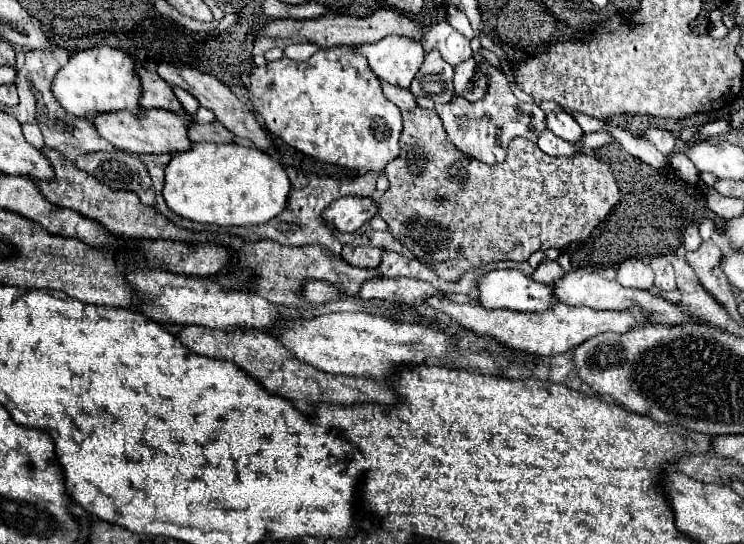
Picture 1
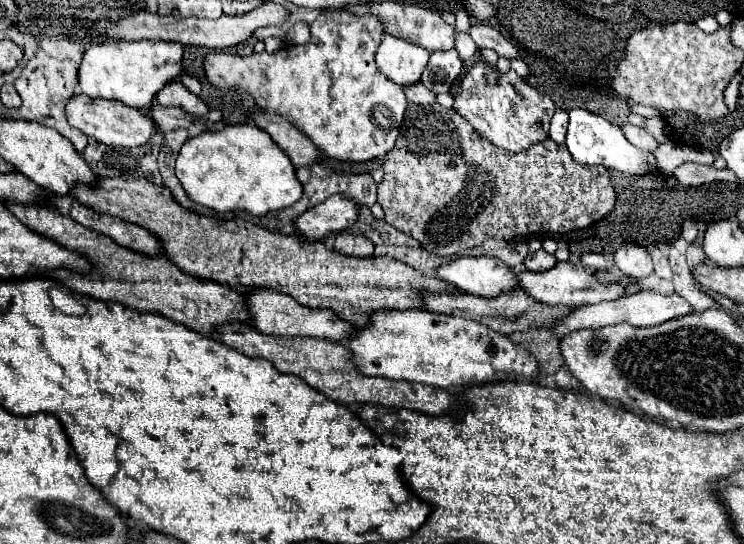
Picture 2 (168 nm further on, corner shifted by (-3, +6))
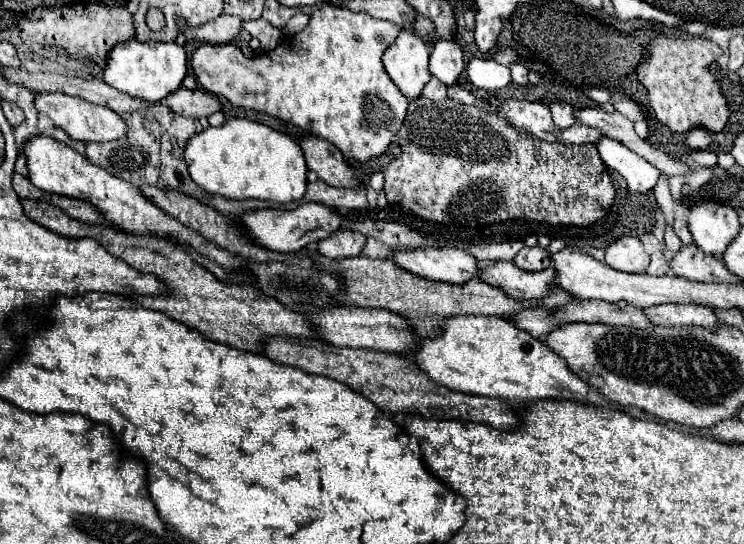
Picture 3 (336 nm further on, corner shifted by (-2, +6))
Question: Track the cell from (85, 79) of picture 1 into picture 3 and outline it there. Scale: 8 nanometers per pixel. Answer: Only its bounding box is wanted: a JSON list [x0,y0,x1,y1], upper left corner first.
[102,41,186,103]

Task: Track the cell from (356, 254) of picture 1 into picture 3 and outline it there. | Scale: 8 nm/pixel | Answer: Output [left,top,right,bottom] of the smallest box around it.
[316,231,366,259]

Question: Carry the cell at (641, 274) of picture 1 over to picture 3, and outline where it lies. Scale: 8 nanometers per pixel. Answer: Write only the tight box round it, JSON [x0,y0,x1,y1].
[606,237,650,273]

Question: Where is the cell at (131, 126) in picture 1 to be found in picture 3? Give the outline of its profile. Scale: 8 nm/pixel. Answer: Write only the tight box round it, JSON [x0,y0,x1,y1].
[36,93,128,143]

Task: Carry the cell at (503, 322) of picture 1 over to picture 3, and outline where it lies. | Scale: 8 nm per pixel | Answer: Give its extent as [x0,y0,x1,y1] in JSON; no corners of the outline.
[642,303,718,329]

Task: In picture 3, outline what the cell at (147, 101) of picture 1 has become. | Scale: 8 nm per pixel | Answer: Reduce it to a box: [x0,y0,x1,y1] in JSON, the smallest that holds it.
[166,87,220,119]

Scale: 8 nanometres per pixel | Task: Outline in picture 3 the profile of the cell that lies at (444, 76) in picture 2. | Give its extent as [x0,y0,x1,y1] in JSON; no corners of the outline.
[430,39,464,87]

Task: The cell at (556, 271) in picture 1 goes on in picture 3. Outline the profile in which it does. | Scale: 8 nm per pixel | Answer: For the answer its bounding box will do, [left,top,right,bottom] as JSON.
[514,245,552,271]

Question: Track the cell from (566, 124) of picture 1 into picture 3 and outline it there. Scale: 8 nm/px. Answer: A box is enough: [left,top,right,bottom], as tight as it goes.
[596,137,660,193]

